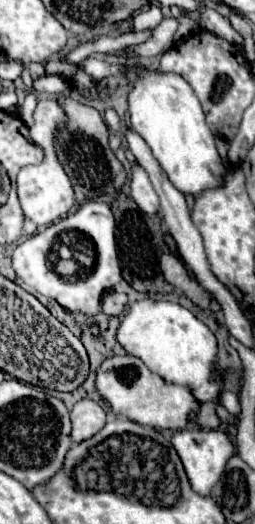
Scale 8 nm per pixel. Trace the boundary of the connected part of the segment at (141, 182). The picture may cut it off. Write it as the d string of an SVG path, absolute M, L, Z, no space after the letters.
M130 162L130 196L146 214L154 214L160 210L158 194L154 192L148 174L138 162Z

